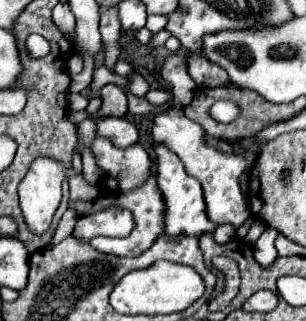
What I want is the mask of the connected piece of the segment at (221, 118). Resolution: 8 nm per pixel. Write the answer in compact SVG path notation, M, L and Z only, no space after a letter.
M218 100L212 104L210 108L210 116L216 122L232 122L238 116L238 106L234 102L226 102L226 100Z

